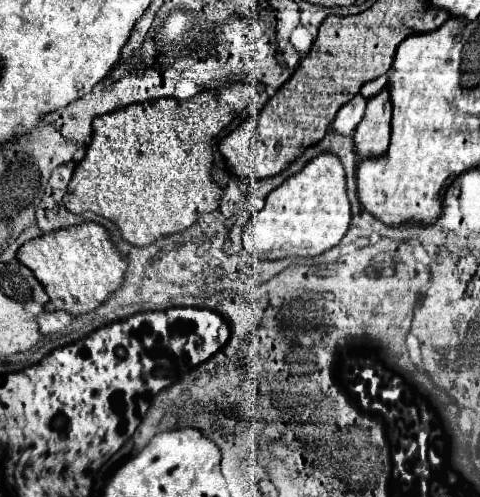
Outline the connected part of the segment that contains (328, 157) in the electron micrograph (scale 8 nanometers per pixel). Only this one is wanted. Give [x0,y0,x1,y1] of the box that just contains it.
[243,154,351,260]

